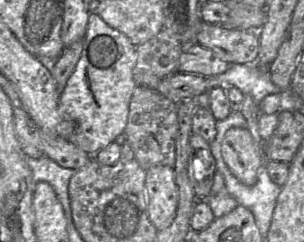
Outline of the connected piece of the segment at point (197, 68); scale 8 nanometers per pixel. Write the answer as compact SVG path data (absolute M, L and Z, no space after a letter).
M198 43L183 44L179 58L178 72L204 76L216 76L224 73L230 64L220 59L211 49Z

